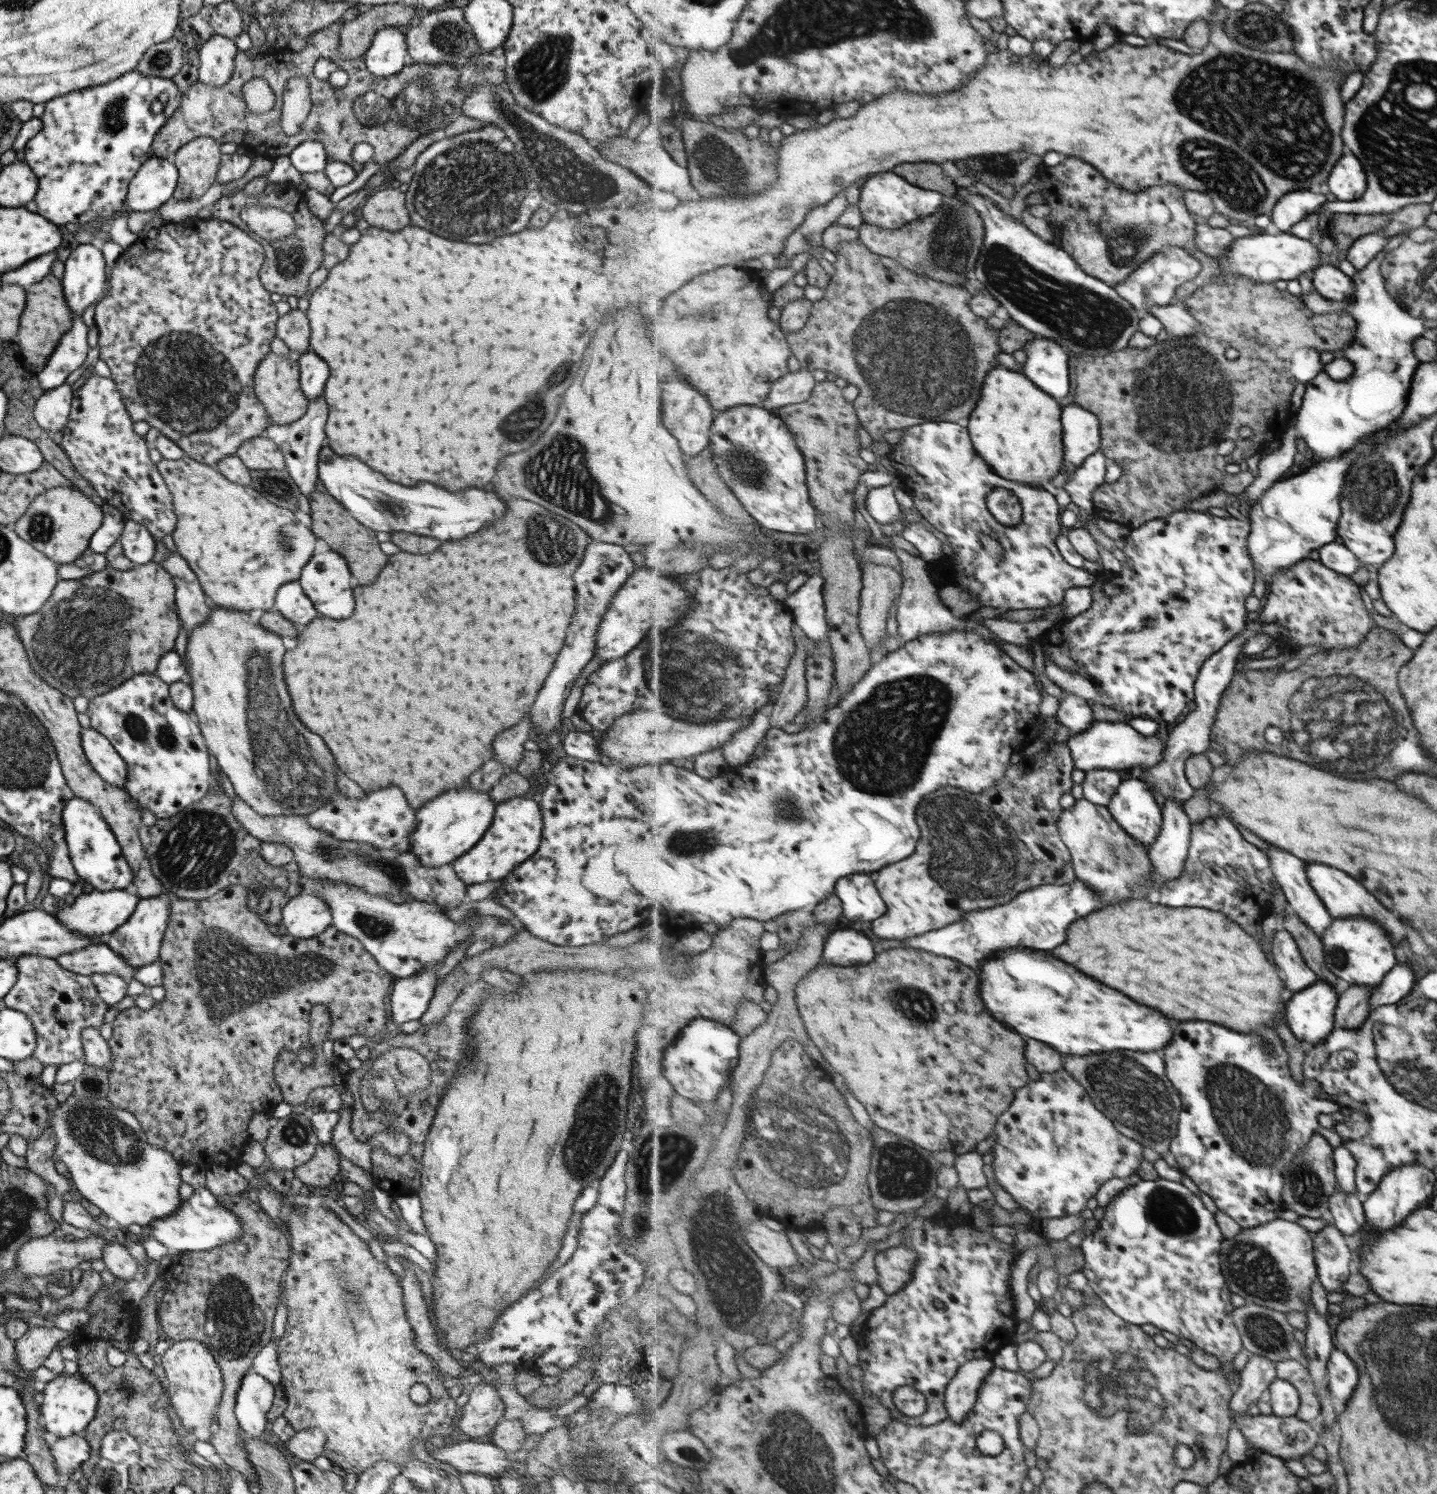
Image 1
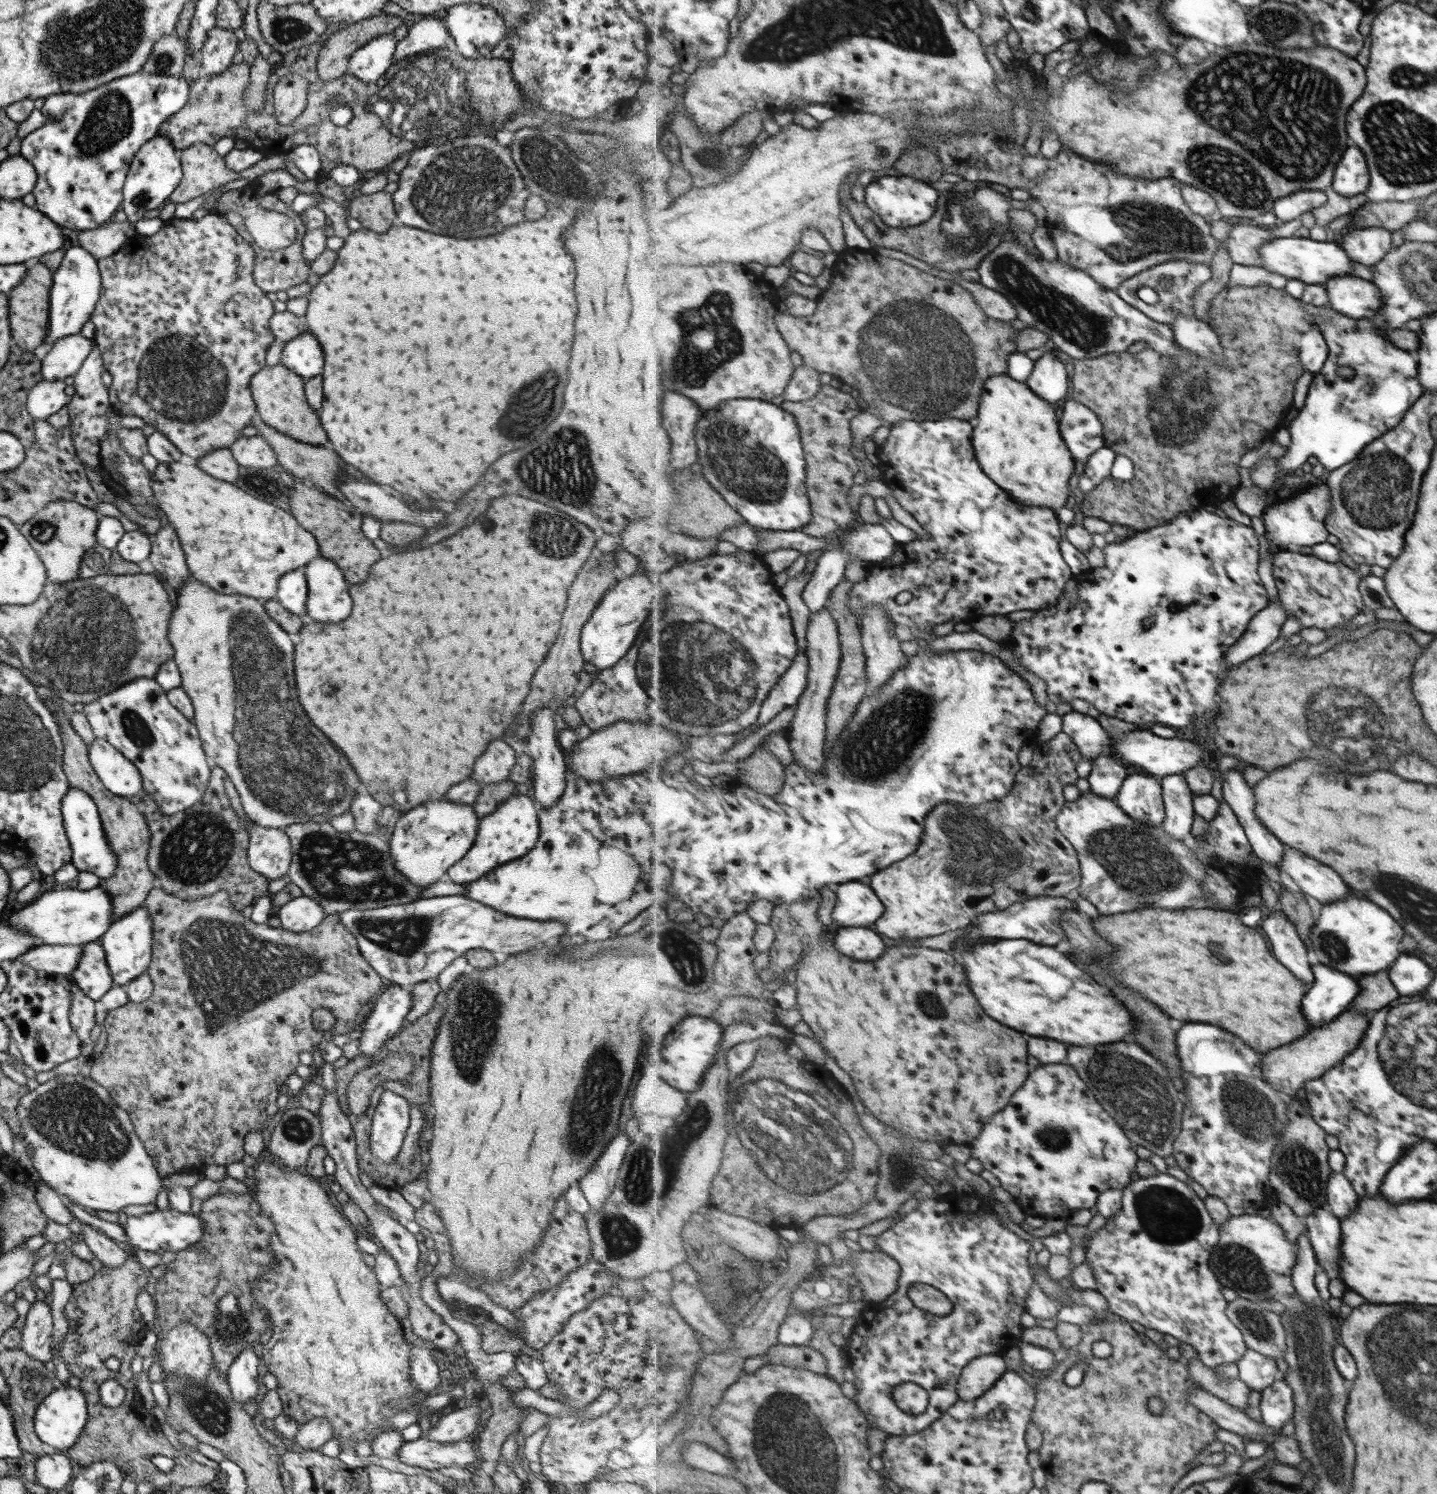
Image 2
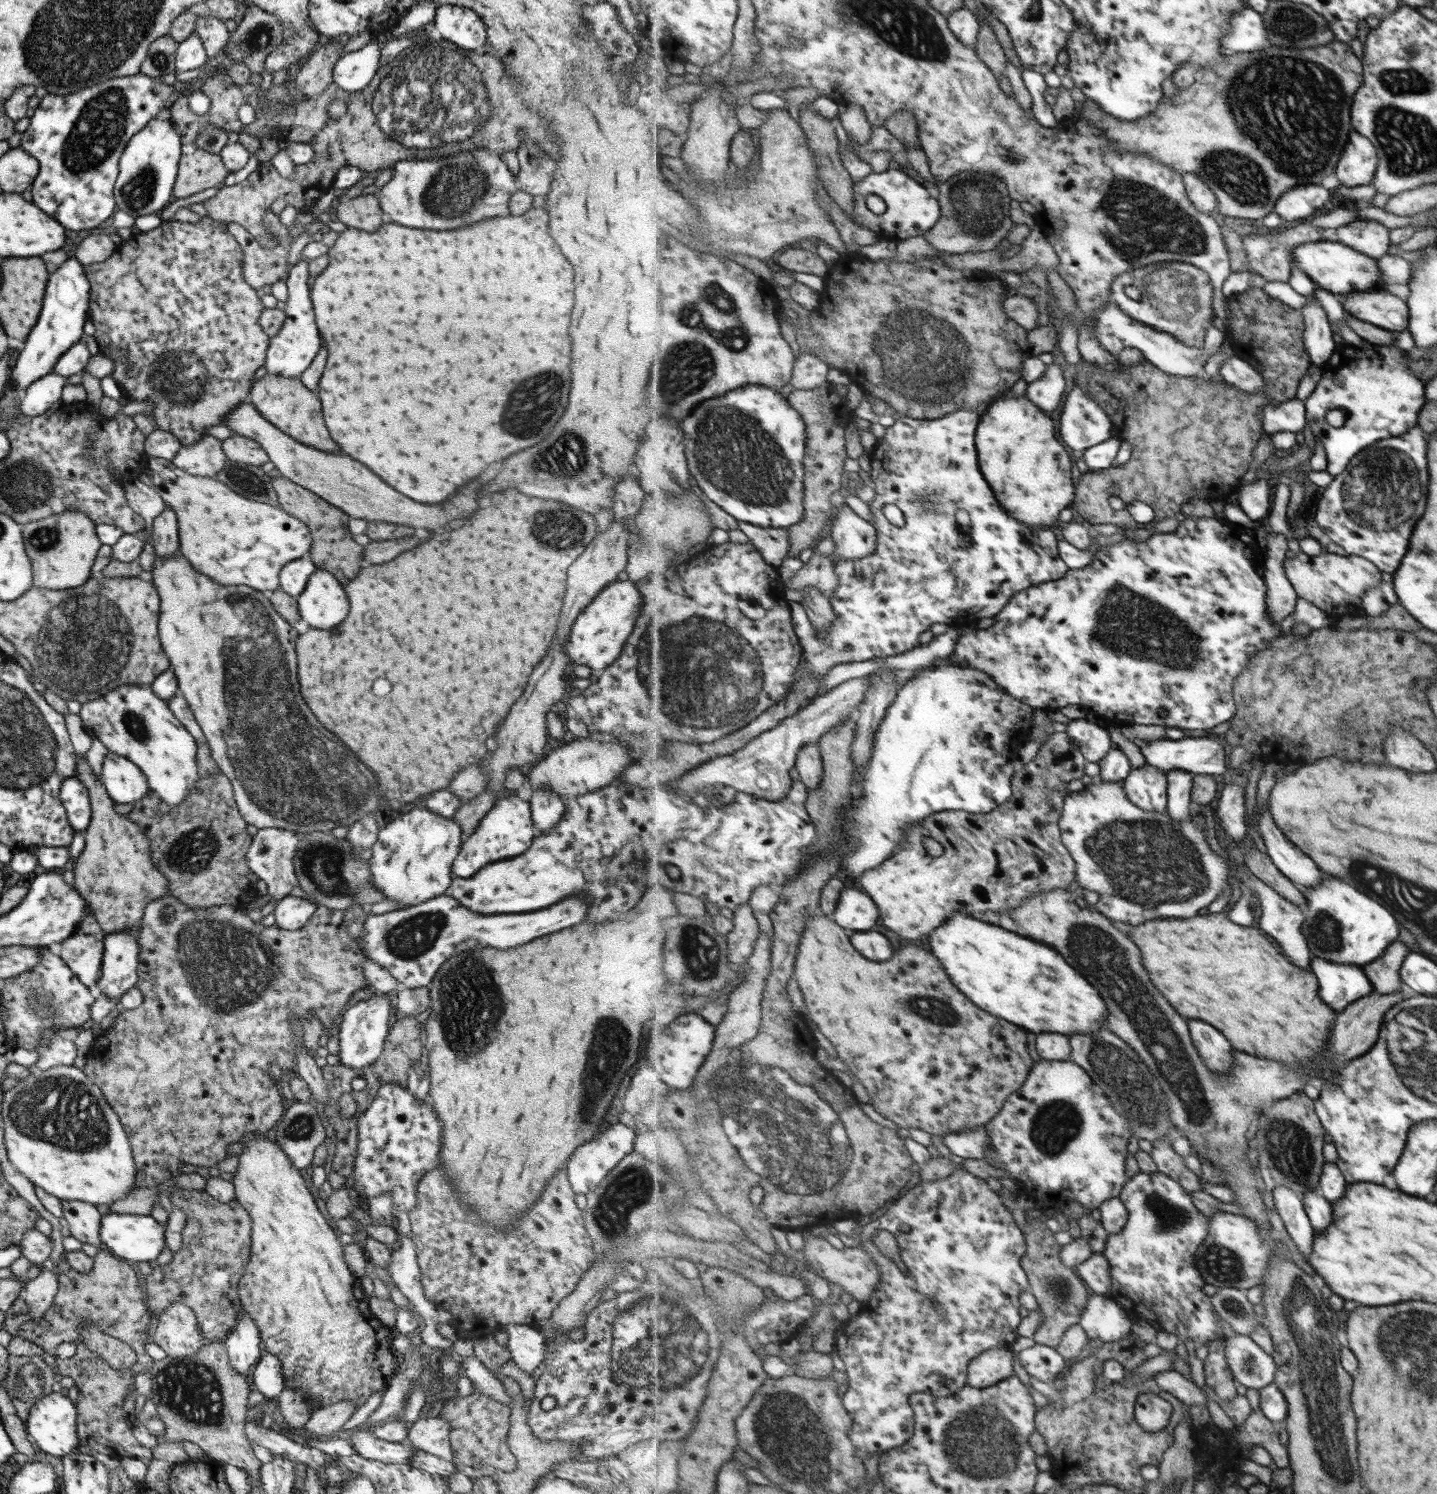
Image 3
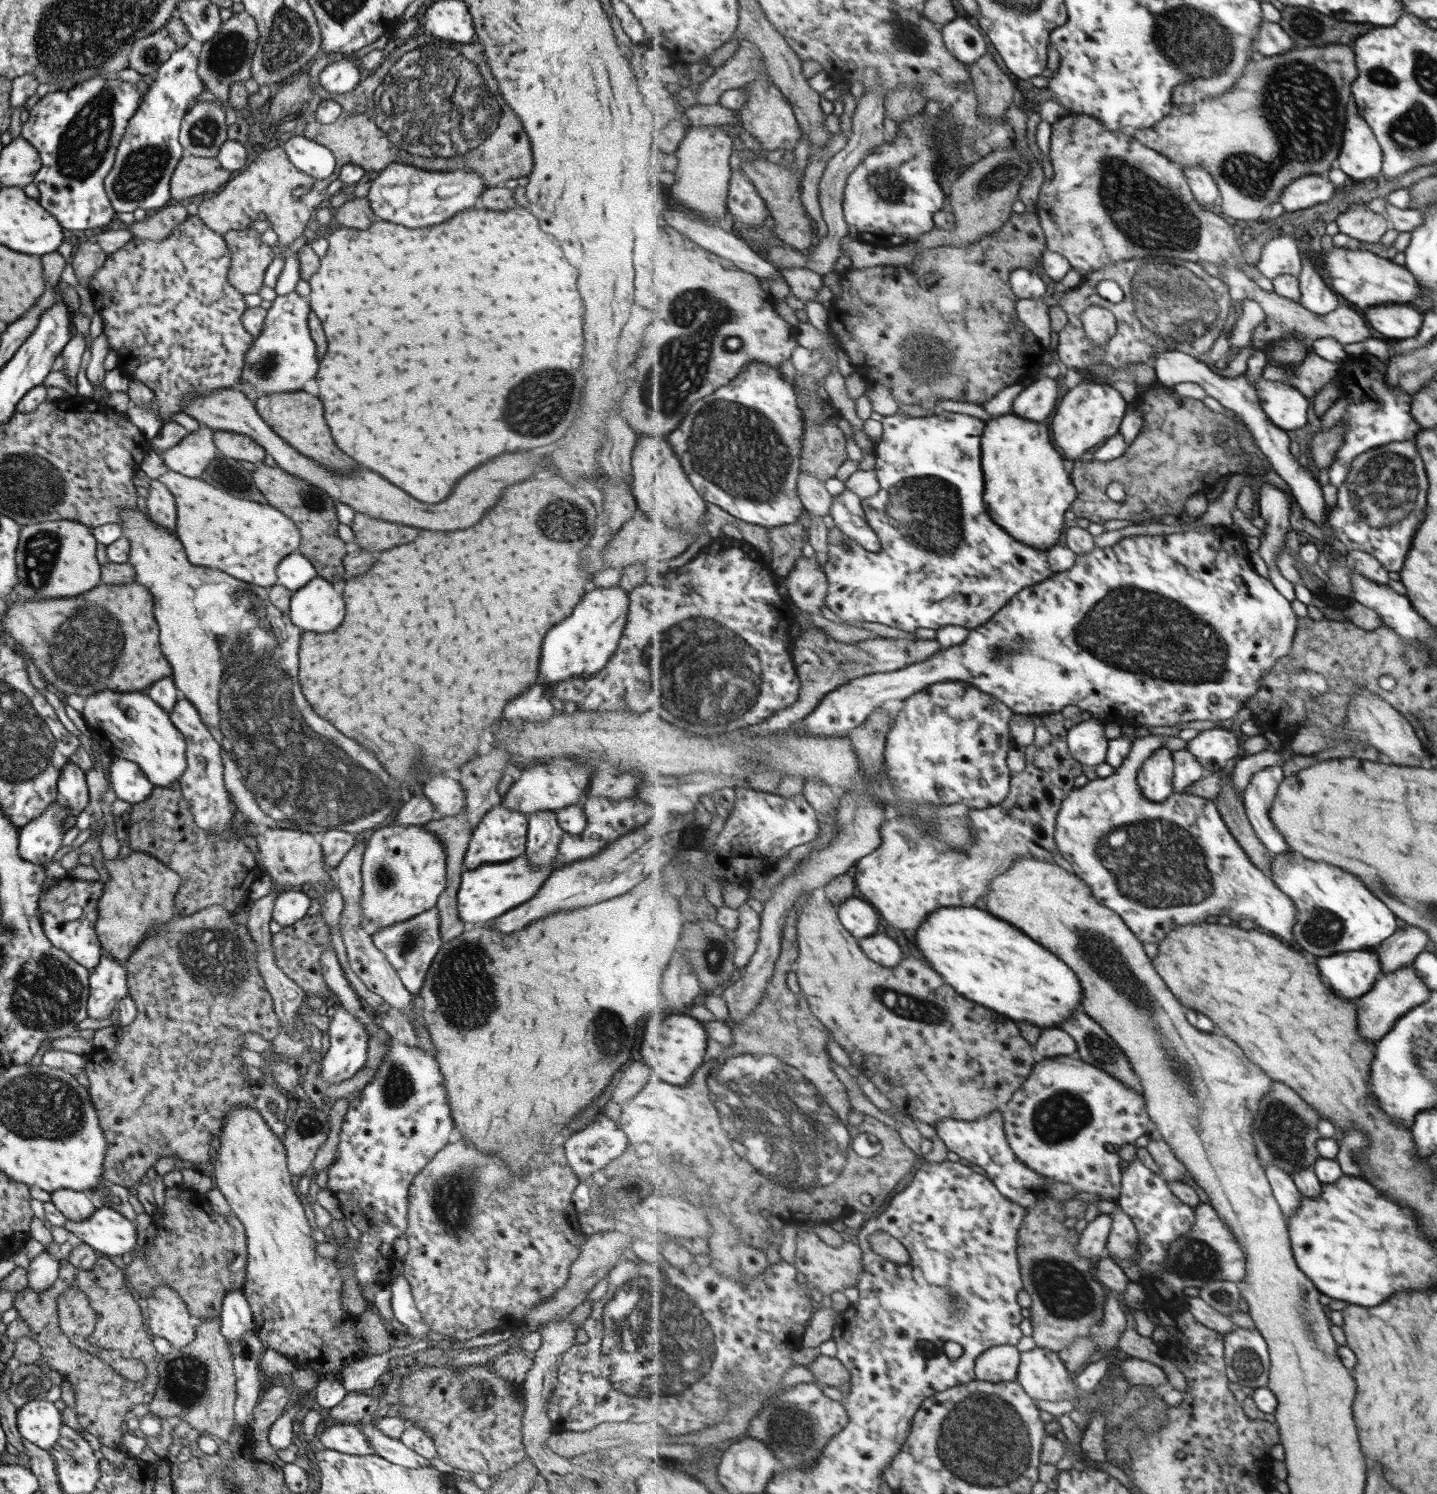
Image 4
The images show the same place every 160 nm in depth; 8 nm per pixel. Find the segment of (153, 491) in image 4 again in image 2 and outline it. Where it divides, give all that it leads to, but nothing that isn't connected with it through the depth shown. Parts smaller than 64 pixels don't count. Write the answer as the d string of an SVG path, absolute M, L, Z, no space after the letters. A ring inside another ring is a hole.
M170 522L160 527L158 533L152 536L149 559L155 570L166 578L176 592L188 577L192 578L184 552L178 544L176 530Z

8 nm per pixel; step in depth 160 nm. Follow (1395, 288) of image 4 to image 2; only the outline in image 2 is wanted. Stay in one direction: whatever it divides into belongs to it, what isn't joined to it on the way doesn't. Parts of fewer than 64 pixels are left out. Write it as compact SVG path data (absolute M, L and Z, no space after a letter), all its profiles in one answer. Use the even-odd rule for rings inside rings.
M1309 236L1306 238L1281 237L1274 239L1272 242L1267 242L1261 251L1265 260L1264 268L1268 272L1286 276L1289 280L1302 280L1308 285L1324 286L1332 277L1354 275L1356 262L1337 243L1320 242Z

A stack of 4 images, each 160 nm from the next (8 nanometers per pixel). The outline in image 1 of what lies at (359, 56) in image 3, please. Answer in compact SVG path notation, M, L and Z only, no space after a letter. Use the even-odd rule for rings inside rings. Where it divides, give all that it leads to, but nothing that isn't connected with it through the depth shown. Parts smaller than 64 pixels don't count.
M398 27L379 30L372 44L363 54L368 71L378 78L389 77L400 72L410 63L405 34Z

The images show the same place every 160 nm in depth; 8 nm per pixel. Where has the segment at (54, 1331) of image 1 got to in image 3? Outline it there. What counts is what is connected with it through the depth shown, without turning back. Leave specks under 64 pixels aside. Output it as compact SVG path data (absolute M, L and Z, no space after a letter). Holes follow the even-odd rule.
M40 1268L40 1274L34 1280L27 1280L25 1285L19 1298L22 1298L30 1308L30 1316L38 1324L44 1325L44 1314L54 1304L54 1298L59 1290L57 1276L52 1270Z

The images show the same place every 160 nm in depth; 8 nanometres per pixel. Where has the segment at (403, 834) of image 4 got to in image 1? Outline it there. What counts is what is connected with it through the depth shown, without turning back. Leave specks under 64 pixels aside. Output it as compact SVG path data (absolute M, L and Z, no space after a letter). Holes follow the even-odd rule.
M450 790L429 800L416 810L416 828L411 834L411 852L424 866L444 866L460 858L482 838L492 825L496 802L489 793L476 790Z

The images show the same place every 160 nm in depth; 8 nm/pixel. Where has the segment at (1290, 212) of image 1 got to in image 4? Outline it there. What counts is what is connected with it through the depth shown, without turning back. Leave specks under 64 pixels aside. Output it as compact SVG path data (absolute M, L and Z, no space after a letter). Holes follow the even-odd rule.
M1304 176L1304 180L1296 180L1290 184L1282 196L1281 202L1286 208L1286 213L1298 212L1304 208L1312 208L1332 198L1335 186L1330 179L1322 176Z

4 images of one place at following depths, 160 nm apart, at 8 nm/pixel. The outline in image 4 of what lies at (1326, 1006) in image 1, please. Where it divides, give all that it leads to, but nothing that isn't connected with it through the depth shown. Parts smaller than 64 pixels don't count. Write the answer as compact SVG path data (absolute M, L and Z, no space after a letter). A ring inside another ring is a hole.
M1374 949L1338 952L1336 956L1318 958L1324 984L1338 996L1360 998L1375 986L1376 976L1383 970L1379 953Z

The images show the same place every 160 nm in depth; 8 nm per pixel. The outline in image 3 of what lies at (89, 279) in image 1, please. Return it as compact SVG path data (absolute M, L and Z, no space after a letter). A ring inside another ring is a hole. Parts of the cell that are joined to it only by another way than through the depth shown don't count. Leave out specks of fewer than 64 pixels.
M77 257L68 259L49 276L43 306L34 328L24 341L24 350L12 364L11 384L24 392L33 382L53 372L54 365L68 349L84 338L83 328L92 298L84 266Z

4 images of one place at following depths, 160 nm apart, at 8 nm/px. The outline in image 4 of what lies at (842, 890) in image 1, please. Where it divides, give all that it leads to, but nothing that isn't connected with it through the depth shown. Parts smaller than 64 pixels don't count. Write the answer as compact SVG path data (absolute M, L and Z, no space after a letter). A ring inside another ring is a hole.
M851 898L842 904L840 916L846 928L860 939L874 936L880 930L878 910L862 898Z

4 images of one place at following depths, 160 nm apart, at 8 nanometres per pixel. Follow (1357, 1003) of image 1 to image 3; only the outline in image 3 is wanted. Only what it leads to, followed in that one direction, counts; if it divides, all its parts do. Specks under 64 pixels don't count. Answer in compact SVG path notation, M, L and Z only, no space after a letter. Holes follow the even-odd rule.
M1395 940L1382 957L1376 959L1374 963L1363 966L1371 983L1375 984L1376 992L1373 993L1391 995L1401 991L1400 986L1402 986L1403 979L1400 971L1404 959L1410 952L1404 942Z

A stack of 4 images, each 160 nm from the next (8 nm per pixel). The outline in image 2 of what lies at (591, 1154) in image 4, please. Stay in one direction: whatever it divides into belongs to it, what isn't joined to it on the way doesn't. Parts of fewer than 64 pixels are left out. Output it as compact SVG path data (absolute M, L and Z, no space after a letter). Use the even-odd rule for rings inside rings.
M625 1131L616 1135L606 1145L594 1166L579 1180L580 1190L592 1209L600 1210L607 1202L633 1134L633 1131Z

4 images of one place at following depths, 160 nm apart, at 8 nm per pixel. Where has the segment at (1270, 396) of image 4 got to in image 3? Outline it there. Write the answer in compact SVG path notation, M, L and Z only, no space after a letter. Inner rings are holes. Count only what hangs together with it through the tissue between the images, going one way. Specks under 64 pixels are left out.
M1236 353L1223 362L1222 376L1228 382L1252 394L1260 393L1267 386L1267 379L1263 373ZM1298 398L1289 400L1288 404L1274 406L1270 404L1269 408L1264 410L1265 430L1267 433L1276 432L1303 432L1308 426L1308 410L1306 401Z

